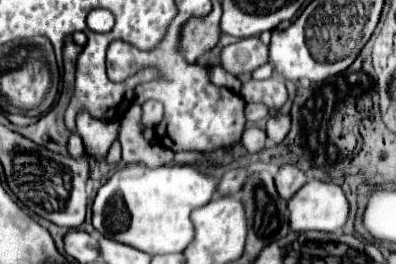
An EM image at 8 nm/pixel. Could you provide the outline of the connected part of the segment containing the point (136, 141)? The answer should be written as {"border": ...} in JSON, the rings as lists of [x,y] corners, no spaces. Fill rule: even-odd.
{"border":[[[133,104],[121,118],[119,142],[123,146],[123,164],[145,164],[151,168],[173,162],[173,152],[159,144],[151,144],[141,134],[141,106]]]}

